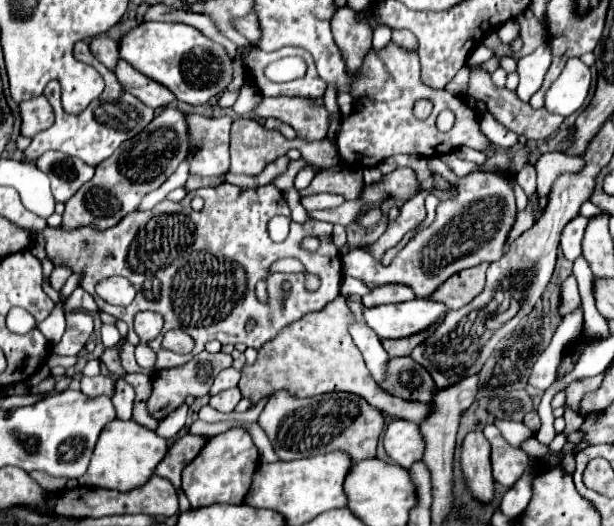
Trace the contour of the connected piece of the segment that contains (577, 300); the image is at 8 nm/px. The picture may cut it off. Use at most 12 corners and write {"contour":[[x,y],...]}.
{"contour":[[574,275],[562,283],[560,315],[572,313],[582,303]]}

